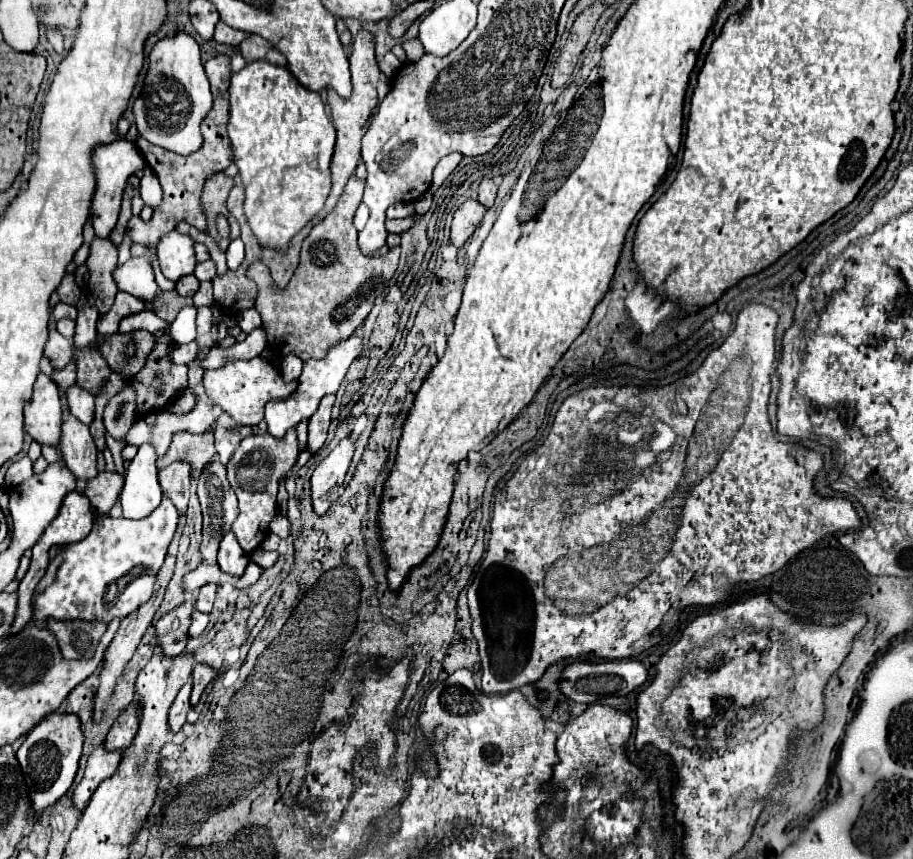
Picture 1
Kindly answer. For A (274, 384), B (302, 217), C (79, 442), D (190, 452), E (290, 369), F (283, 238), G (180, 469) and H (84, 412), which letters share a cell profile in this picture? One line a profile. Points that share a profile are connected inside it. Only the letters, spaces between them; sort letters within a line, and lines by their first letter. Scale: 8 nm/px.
A
B F
C
D
E
G
H

